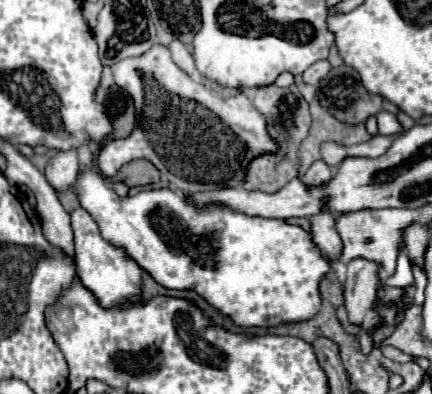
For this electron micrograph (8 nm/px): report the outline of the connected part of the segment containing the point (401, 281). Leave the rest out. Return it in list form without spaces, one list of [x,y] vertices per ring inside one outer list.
[[[402,249],[400,251],[400,257],[398,257],[398,267],[396,267],[396,273],[388,279],[388,285],[384,287],[408,287],[414,283],[414,275],[412,275],[412,265],[408,261],[408,255],[406,251]]]

